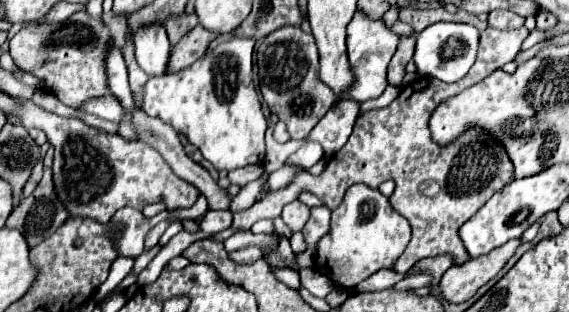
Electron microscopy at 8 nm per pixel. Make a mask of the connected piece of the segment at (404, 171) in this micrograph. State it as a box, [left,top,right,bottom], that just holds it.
[232,26,530,274]

